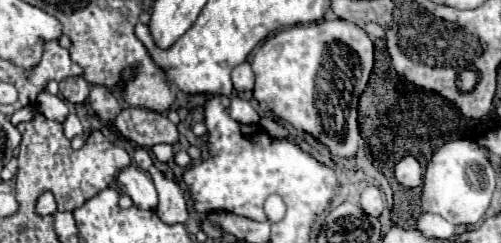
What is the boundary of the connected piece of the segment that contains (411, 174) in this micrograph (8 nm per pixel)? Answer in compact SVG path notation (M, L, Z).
M404 156L396 162L394 178L404 188L418 188L422 186L422 164L414 156Z

